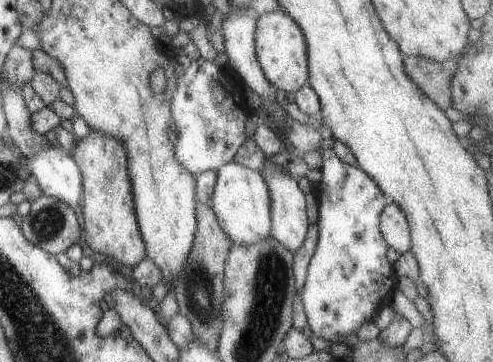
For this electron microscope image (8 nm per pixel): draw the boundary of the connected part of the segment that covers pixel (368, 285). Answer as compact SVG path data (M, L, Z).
M320 149L323 154L322 179L318 186L318 240L307 268L302 289L302 304L314 337L332 344L347 341L350 334L358 332L364 322L372 321L380 309L390 305L392 292L397 286L398 276L394 264L388 262L388 244L380 230L380 215L386 206L384 192L374 179L361 168L346 164L334 149Z

